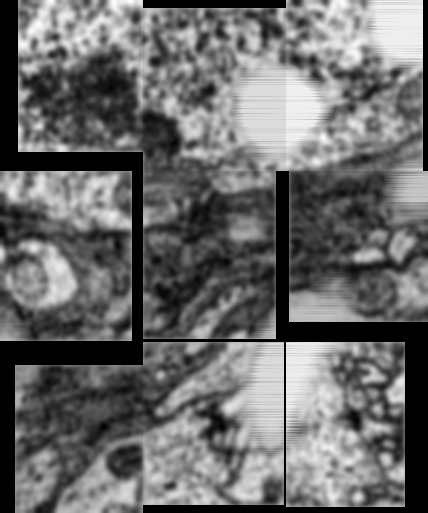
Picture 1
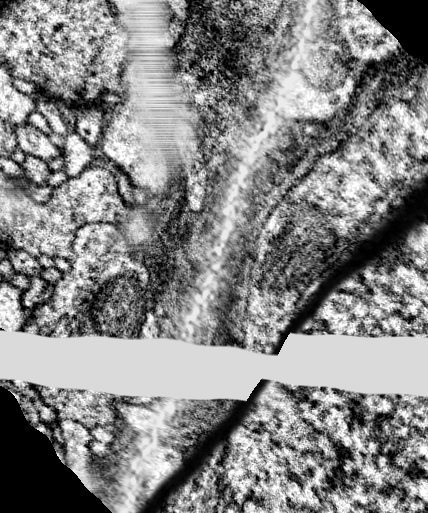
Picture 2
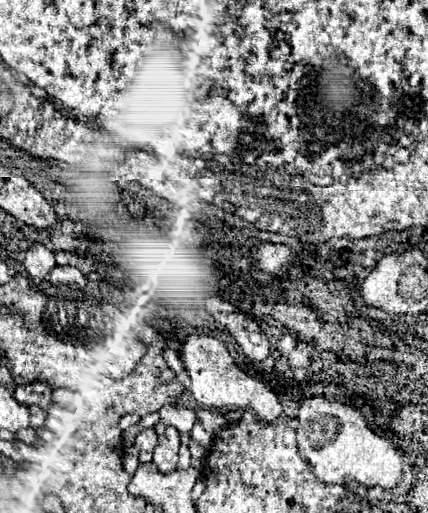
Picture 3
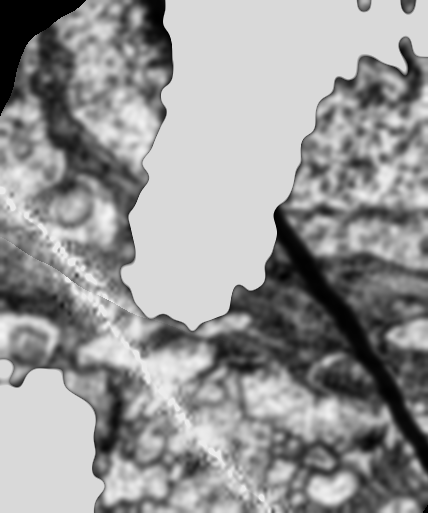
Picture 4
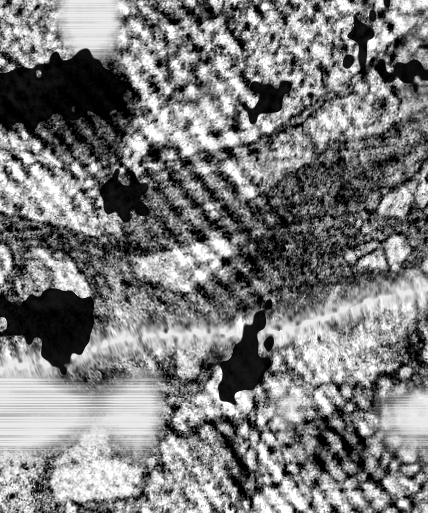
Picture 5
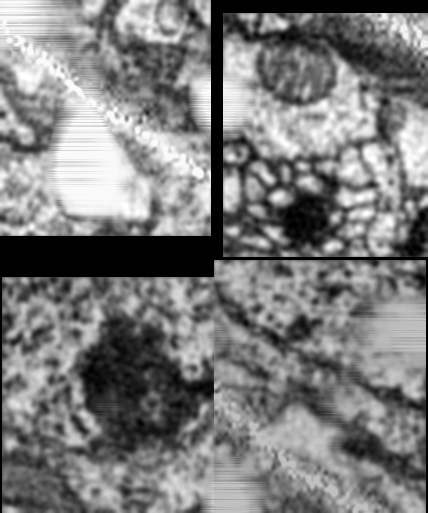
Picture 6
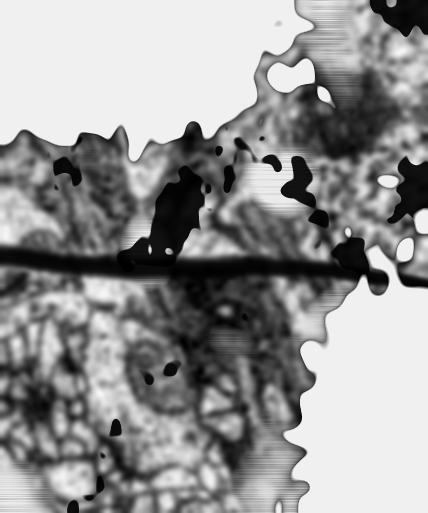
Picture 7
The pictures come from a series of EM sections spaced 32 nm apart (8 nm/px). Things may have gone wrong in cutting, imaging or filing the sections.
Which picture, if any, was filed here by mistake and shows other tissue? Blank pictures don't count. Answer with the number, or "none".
none

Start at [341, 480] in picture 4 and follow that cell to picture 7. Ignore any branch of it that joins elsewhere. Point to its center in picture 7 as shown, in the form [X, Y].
[75, 480]

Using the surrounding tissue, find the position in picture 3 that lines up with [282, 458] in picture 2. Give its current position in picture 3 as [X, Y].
[123, 72]

